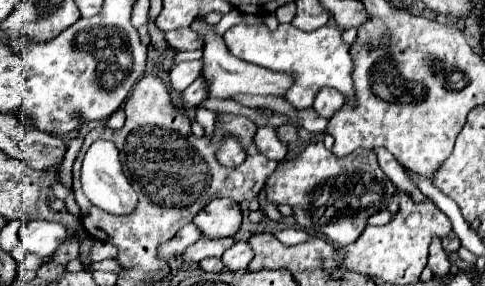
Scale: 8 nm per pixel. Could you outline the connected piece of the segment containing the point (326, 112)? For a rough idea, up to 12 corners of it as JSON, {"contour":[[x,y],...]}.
{"contour":[[325,88],[315,96],[313,108],[329,120],[345,104],[337,90]]}

